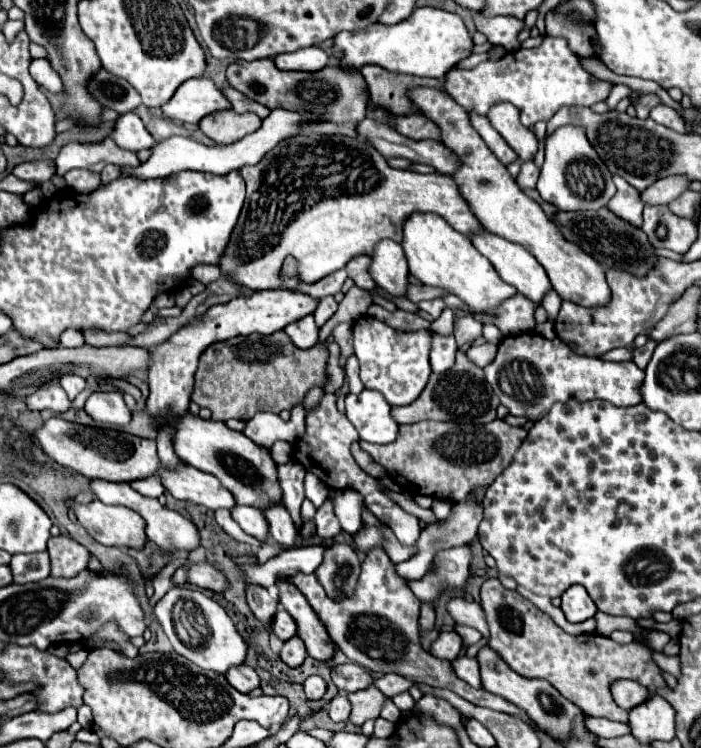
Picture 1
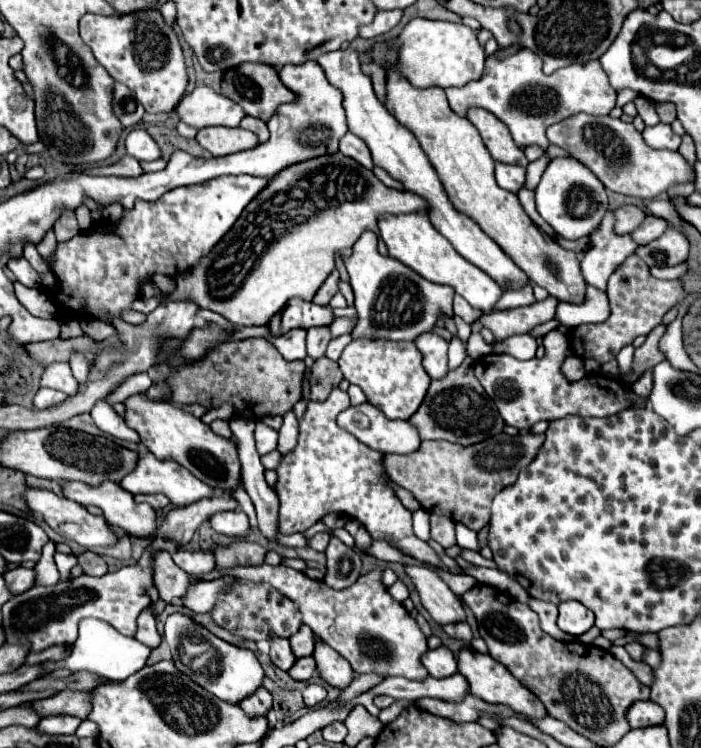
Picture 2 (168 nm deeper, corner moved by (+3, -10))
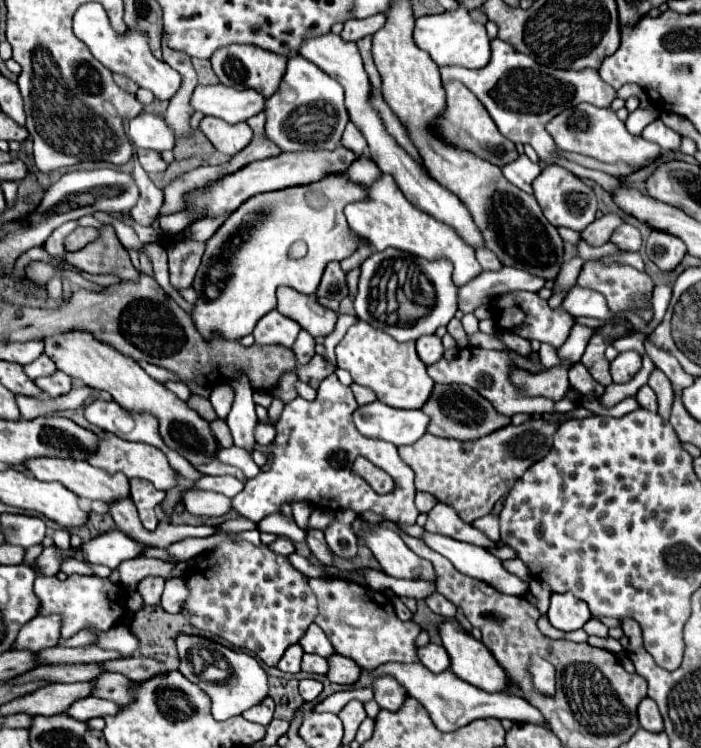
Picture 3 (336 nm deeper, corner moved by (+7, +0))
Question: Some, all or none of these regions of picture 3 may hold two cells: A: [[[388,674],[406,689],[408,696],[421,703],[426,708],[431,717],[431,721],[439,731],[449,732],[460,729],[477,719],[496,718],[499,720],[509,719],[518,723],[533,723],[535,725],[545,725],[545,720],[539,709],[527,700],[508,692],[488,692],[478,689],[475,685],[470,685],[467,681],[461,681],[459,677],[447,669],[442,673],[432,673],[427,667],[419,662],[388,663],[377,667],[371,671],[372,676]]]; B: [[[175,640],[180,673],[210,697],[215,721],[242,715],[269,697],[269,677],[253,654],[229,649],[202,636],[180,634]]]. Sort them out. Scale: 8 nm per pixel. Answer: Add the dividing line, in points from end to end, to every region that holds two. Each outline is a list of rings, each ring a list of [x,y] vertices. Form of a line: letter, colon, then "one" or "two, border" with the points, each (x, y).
A: one
B: one

